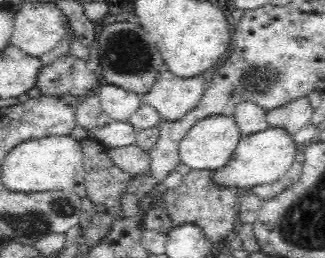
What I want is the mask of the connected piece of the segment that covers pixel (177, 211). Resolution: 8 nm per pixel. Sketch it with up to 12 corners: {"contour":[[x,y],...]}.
{"contour":[[194,170],[137,202],[138,229],[160,209],[212,242],[236,229],[239,197],[213,170]]}

